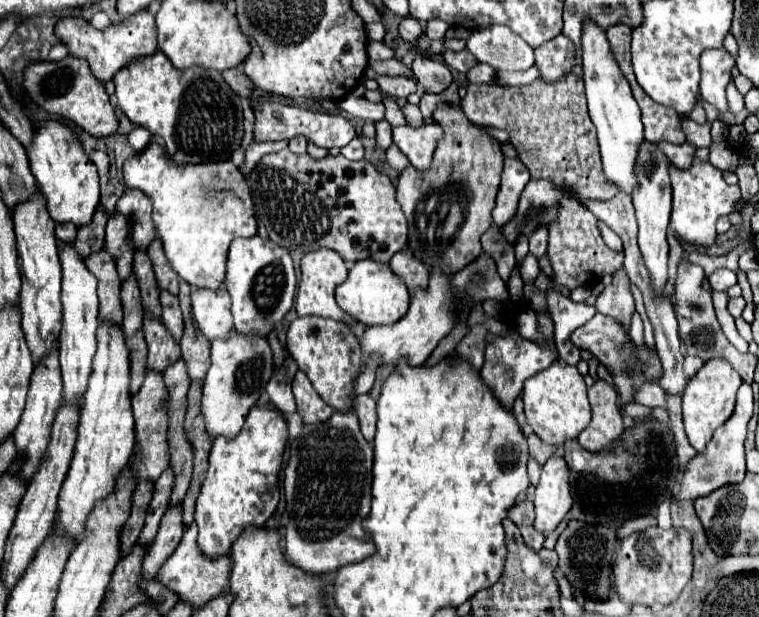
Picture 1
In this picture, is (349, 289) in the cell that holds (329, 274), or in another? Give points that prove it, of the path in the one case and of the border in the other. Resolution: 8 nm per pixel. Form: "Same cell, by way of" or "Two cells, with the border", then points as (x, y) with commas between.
Two cells, with the border (349, 266), (348, 277), (335, 289), (335, 299), (338, 306), (346, 314), (357, 318), (359, 322)

